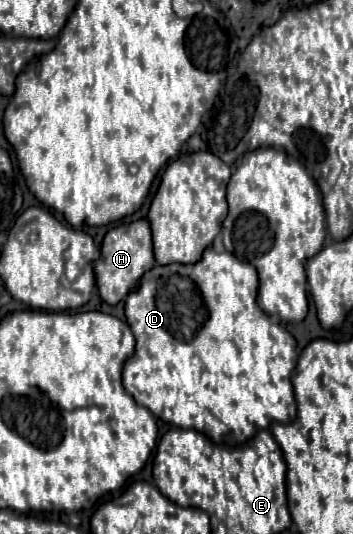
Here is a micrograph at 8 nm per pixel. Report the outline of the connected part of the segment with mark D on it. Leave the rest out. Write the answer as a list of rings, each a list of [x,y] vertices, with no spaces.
[[[207,248],[203,252],[201,262],[197,264],[169,264],[169,266],[155,264],[155,268],[151,268],[141,278],[139,290],[131,292],[125,298],[127,322],[135,334],[137,344],[135,344],[133,356],[125,362],[123,386],[135,398],[135,402],[139,406],[149,408],[163,422],[175,428],[183,428],[183,430],[195,428],[197,432],[209,436],[209,440],[217,440],[217,444],[221,444],[221,440],[229,440],[229,444],[241,444],[241,440],[249,440],[249,436],[255,436],[257,432],[261,432],[261,428],[267,430],[273,422],[293,422],[297,418],[297,402],[295,402],[295,392],[293,392],[293,374],[295,374],[297,360],[299,360],[297,342],[281,324],[271,322],[271,318],[257,306],[257,290],[259,290],[257,270],[247,262],[237,260],[229,252],[217,254],[213,252],[213,248]]]

